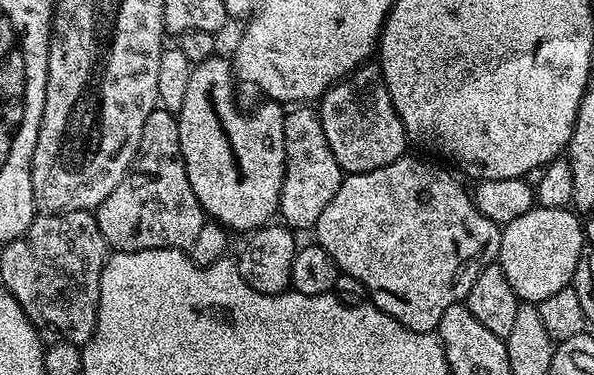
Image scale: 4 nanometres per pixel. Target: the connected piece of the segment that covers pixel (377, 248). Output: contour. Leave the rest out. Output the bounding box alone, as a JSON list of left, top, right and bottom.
[314,155,501,333]

